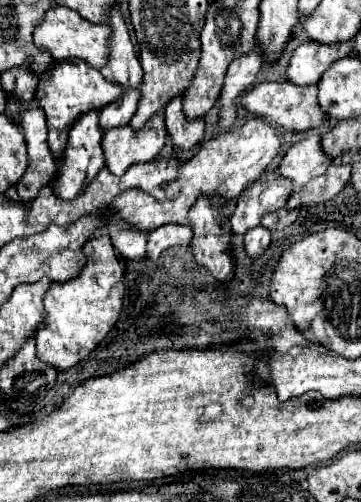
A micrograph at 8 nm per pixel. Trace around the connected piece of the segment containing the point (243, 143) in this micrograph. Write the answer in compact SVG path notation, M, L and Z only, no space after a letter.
M262 117L248 119L244 125L218 133L216 137L204 141L200 151L182 165L180 177L162 187L166 199L158 201L142 189L128 189L112 203L112 217L120 217L128 221L128 225L134 225L144 231L152 231L166 223L186 225L188 209L194 205L200 193L220 193L226 199L236 199L248 183L260 179L264 169L280 153L280 147L280 135L272 123L264 121Z

